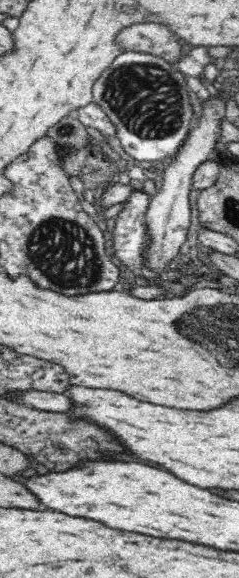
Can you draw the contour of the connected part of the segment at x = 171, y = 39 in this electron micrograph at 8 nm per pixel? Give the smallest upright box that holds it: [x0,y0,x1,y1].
[116,23,181,65]

